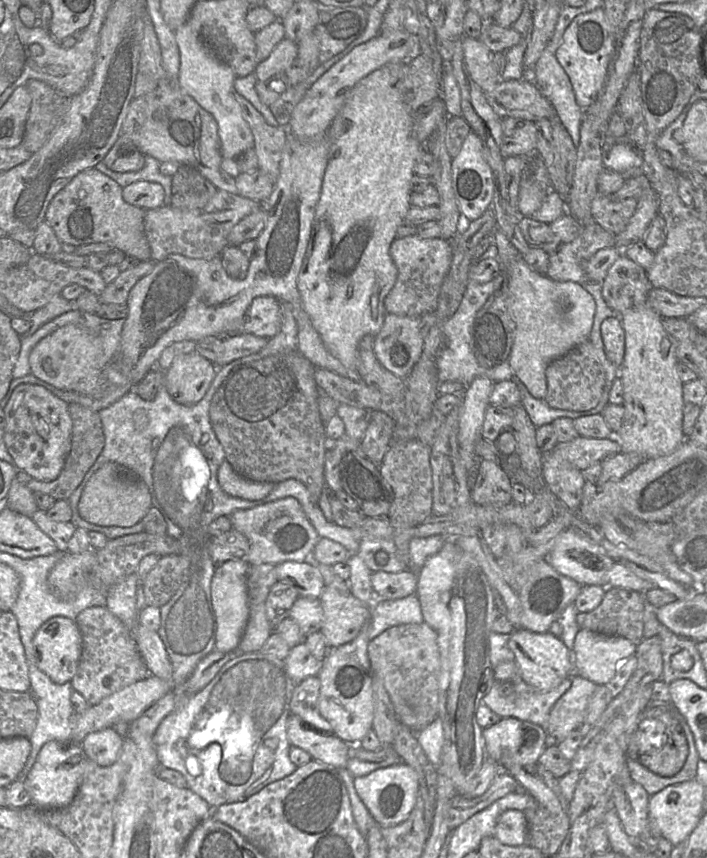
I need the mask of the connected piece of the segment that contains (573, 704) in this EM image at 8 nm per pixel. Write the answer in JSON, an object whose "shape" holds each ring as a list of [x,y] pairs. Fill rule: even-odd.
{"shape":[[[571,673],[571,686],[550,710],[547,733],[556,740],[564,740],[573,730],[581,727],[588,701],[597,685]]]}

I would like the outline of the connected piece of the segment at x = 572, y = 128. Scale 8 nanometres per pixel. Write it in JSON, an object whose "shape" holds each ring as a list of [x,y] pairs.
{"shape":[[[565,6],[559,14],[553,36],[535,64],[534,70],[531,72],[526,72],[524,70],[524,78],[522,78],[527,81],[533,81],[540,93],[550,101],[557,118],[571,136],[576,149],[580,144],[583,109],[577,104],[571,81],[562,66],[559,64],[555,54],[561,44],[564,32],[572,20],[580,14],[588,13],[594,11],[595,9],[598,8],[584,10],[582,6],[579,8]]]}

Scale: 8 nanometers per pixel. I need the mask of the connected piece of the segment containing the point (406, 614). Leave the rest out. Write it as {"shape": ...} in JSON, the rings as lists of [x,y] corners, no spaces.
{"shape":[[[416,593],[397,600],[375,601],[367,637],[370,641],[391,627],[423,621],[421,605]]]}

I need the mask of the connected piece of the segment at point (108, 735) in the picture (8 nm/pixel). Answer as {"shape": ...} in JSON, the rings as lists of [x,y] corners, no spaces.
{"shape":[[[108,727],[89,733],[81,744],[88,760],[101,767],[109,767],[119,759],[123,737]]]}

